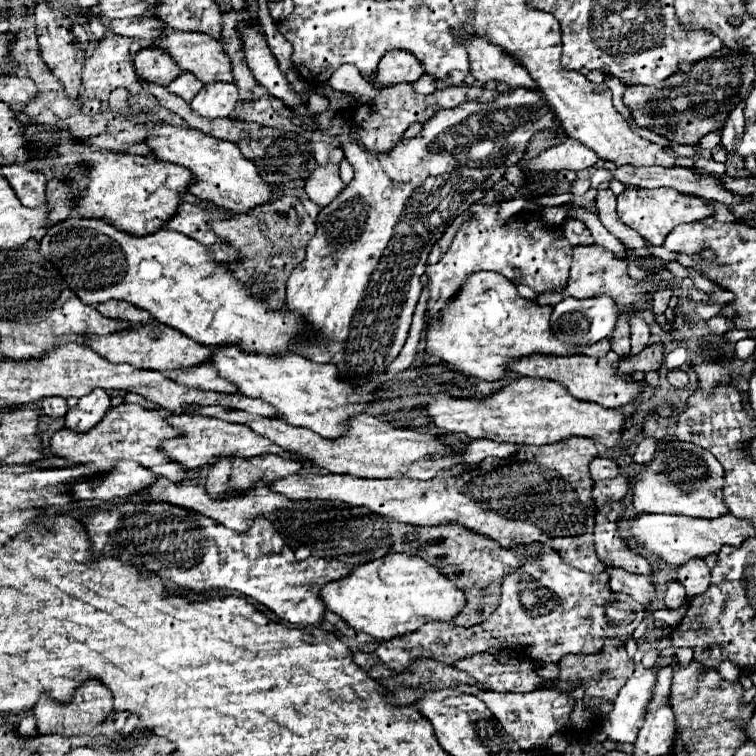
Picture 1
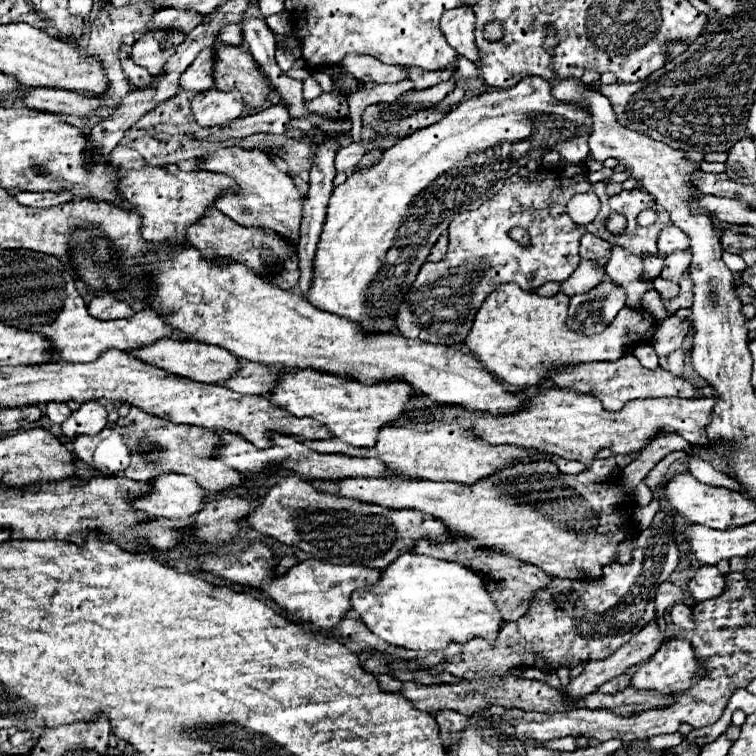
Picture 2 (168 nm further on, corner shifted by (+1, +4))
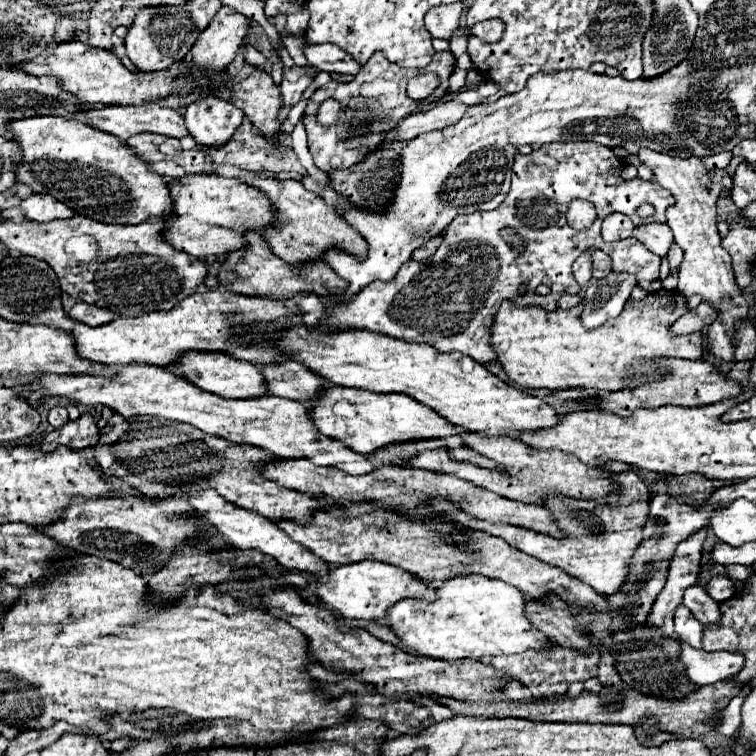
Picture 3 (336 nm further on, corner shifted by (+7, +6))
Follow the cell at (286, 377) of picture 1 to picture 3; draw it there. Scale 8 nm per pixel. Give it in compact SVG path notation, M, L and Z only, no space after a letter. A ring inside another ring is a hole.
M329 388L323 392L323 398L319 398L311 410L311 416L315 420L315 426L323 430L325 436L333 440L341 440L347 448L359 454L373 454L381 448L413 442L413 440L425 440L425 438L443 438L449 440L447 446L451 446L451 460L459 462L471 462L481 468L491 468L503 472L503 466L497 462L477 454L465 442L461 440L455 426L451 426L443 416L435 414L435 410L415 402L411 396L403 394L375 394L367 390L357 388Z

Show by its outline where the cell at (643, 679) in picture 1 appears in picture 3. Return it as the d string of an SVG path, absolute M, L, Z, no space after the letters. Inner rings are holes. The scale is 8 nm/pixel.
M681 644L681 664L687 668L687 676L697 686L729 680L745 666L745 658L739 652L705 652Z

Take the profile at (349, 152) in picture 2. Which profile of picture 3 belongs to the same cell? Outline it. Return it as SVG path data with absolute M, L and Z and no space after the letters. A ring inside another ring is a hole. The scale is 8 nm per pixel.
M439 102L431 110L417 112L417 114L407 116L405 120L401 120L399 128L395 130L395 138L401 138L407 142L421 134L427 134L433 130L443 130L443 128L459 122L459 118L463 118L465 112L467 112L467 106L463 102Z

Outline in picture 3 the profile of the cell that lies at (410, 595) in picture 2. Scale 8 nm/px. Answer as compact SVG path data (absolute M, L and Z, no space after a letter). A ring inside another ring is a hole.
M475 574L455 576L437 588L435 602L401 600L389 610L391 614L387 614L387 620L405 646L423 656L447 662L547 650L553 646L553 640L529 622L525 616L527 602L529 598L521 590L505 582Z

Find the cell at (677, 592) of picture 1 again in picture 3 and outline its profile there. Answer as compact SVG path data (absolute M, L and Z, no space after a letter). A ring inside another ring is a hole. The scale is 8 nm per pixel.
M683 604L675 612L675 634L679 636L681 642L687 642L693 648L701 648L703 626L699 626L695 618L691 618L691 612Z

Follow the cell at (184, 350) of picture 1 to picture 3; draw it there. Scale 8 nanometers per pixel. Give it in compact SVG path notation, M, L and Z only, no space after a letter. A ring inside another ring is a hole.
M193 352L185 354L175 368L169 368L175 374L185 374L187 380L191 380L195 386L209 394L217 394L221 398L255 398L259 394L267 394L263 390L263 374L259 374L259 366L247 364L243 360L231 358L227 354L215 354L215 352Z

